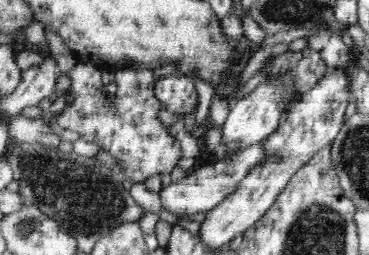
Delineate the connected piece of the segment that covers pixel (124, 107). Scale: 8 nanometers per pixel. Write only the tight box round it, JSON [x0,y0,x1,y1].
[57,63,182,182]

